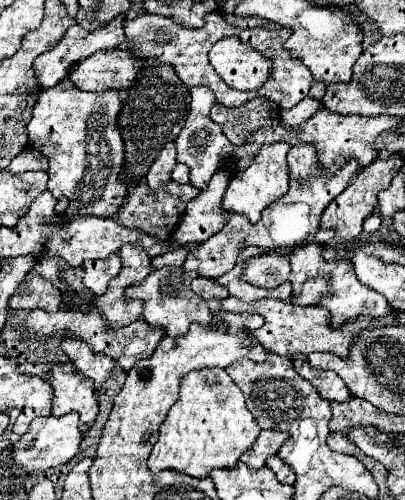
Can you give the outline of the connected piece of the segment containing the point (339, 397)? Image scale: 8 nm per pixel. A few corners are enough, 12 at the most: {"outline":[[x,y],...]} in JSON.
{"outline":[[295,359],[301,373],[327,401],[349,399],[347,387],[333,371],[313,369]]}

